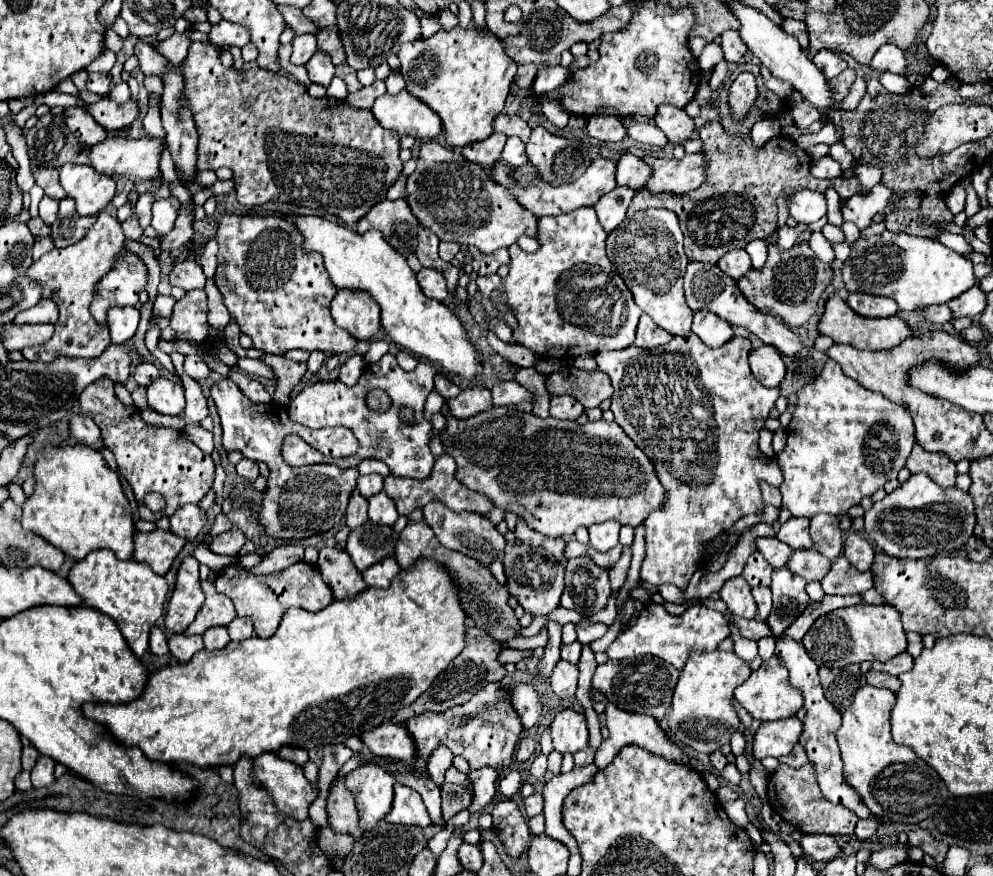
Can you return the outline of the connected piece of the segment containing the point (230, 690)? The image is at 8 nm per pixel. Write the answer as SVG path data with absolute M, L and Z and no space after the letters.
M420 560L414 568L402 570L400 576L396 576L390 584L390 588L368 588L362 594L358 594L352 600L334 600L328 608L320 612L308 612L300 608L290 608L276 634L272 638L260 638L252 636L244 642L230 642L222 650L200 650L194 654L190 662L176 662L168 664L148 676L148 682L142 690L142 696L128 704L104 704L104 702L88 702L82 706L84 716L90 720L102 724L112 738L124 746L140 746L140 750L150 760L160 760L166 764L196 764L198 768L218 768L218 766L234 766L240 756L256 758L264 752L278 752L282 746L294 746L310 750L314 746L326 746L326 744L340 744L346 742L350 736L360 736L366 730L372 730L384 722L388 722L396 710L402 706L408 706L420 698L420 694L432 684L432 680L464 650L464 632L466 632L466 614L460 606L460 600L456 596L456 586L452 584L450 576L444 572L446 568L440 566L434 560Z

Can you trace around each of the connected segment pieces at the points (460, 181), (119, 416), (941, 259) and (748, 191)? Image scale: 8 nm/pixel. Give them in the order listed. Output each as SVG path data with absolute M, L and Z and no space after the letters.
M438 142L420 148L418 166L408 176L408 204L418 222L430 228L440 240L456 244L472 244L484 254L492 254L502 246L512 246L522 234L538 238L538 216L528 212L512 192L500 188L484 168L466 160L460 152L446 150Z
M100 378L84 388L84 392L80 394L80 412L90 416L96 426L100 426L104 446L114 452L120 474L128 480L136 494L140 518L156 522L162 516L148 510L148 506L144 504L144 496L148 492L162 494L166 498L164 514L172 516L172 512L176 512L176 508L182 508L184 504L198 504L212 488L214 460L206 456L194 442L190 442L184 432L144 424L140 420L138 408L128 408L116 398L112 380Z
M884 230L872 238L856 240L850 258L842 270L848 292L866 292L894 298L900 310L918 310L922 306L946 304L976 284L974 266L966 256L952 252L938 240L896 234Z
M714 120L700 128L700 140L704 142L702 152L708 158L708 172L706 182L698 190L676 196L668 192L652 194L642 188L632 200L634 206L629 206L627 211L627 216L632 217L644 208L674 210L684 232L684 250L690 260L716 264L728 250L746 248L746 244L756 238L768 238L778 226L776 198L780 194L792 196L796 190L824 192L826 188L836 188L844 200L852 194L860 194L856 176L836 178L836 182L814 178L810 174L810 156L798 148L792 138L778 136L756 148L750 136L730 136L724 126Z

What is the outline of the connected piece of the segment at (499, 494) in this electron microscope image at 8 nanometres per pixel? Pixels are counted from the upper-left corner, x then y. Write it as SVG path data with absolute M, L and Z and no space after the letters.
M492 406L490 410L468 420L448 418L444 444L446 454L450 454L458 464L456 478L464 486L486 494L494 506L524 516L530 528L546 536L566 538L572 536L580 526L606 520L616 520L636 528L654 508L660 506L664 498L664 488L656 478L652 460L640 452L640 448L616 422L598 420L580 426L570 420L544 420L534 414L520 412L516 406Z

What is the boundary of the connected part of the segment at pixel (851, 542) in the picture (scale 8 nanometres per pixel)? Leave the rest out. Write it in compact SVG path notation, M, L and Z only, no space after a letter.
M852 532L844 540L844 556L860 572L866 572L866 570L870 570L870 564L872 564L872 558L874 558L874 546L864 536Z

